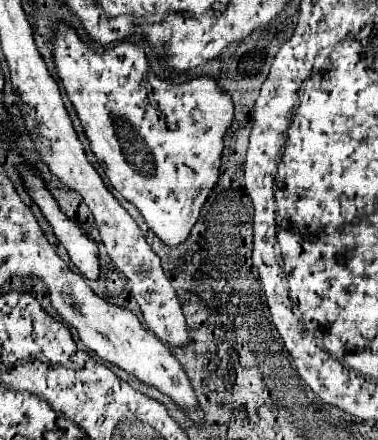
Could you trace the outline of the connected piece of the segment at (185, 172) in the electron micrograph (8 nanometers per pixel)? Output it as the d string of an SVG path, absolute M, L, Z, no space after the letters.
M67 24L57 26L55 36L51 38L51 56L55 60L57 76L65 86L65 94L81 120L91 152L97 162L103 164L111 186L141 212L147 226L163 244L177 246L185 242L203 204L219 182L223 138L233 122L231 96L207 74L195 76L191 82L183 84L165 82L163 76L151 76L149 82L147 56L141 52L137 54L133 42L121 42L111 48L93 48Z

